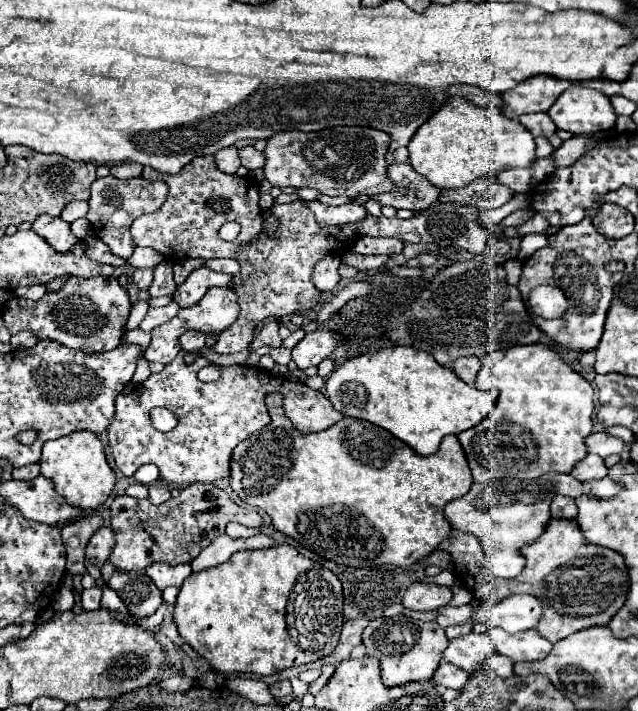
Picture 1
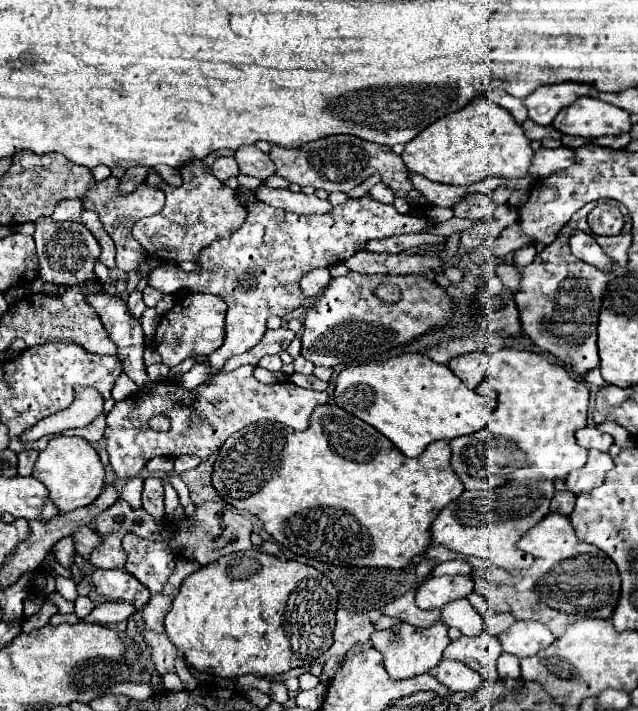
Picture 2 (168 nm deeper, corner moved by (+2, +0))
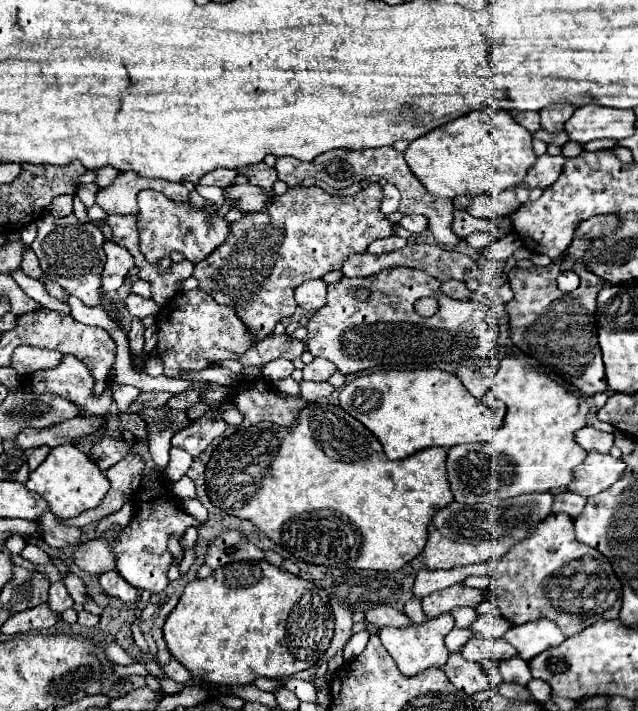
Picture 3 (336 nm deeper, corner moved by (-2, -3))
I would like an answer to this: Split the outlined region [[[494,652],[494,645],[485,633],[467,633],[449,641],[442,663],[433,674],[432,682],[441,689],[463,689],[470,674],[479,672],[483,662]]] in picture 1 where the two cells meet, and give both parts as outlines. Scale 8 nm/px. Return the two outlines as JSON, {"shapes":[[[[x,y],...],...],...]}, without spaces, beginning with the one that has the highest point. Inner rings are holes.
{"shapes":[[[[467,633],[449,641],[442,660],[468,673],[479,672],[483,662],[494,652],[494,645],[485,633]]],[[[442,661],[433,674],[432,682],[441,689],[461,690],[467,683],[469,677],[470,673],[468,671]]]]}

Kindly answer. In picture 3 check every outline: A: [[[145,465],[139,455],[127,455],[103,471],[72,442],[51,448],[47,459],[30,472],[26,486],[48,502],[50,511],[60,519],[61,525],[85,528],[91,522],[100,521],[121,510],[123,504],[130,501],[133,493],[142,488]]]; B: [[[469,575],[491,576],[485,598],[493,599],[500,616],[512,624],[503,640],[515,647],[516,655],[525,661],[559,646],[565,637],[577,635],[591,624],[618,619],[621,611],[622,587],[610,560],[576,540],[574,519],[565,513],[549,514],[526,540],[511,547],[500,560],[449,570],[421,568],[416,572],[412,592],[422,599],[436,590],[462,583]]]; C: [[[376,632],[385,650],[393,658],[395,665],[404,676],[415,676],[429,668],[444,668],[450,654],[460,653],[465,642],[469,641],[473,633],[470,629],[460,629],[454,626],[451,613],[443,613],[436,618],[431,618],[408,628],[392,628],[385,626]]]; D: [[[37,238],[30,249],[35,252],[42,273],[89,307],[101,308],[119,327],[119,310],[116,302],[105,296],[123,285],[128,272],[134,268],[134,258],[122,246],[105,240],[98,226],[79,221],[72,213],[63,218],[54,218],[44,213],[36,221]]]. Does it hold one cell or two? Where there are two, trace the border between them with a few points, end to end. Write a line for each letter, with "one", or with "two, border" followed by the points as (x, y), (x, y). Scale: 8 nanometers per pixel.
A: two, border (105, 471), (109, 488), (98, 504), (74, 517), (60, 519)
B: two, border (512, 626), (544, 617), (549, 619), (564, 637)
C: two, border (454, 627), (444, 636), (443, 641), (450, 653)
D: two, border (105, 240), (103, 250), (106, 260), (100, 275), (100, 288), (105, 294)

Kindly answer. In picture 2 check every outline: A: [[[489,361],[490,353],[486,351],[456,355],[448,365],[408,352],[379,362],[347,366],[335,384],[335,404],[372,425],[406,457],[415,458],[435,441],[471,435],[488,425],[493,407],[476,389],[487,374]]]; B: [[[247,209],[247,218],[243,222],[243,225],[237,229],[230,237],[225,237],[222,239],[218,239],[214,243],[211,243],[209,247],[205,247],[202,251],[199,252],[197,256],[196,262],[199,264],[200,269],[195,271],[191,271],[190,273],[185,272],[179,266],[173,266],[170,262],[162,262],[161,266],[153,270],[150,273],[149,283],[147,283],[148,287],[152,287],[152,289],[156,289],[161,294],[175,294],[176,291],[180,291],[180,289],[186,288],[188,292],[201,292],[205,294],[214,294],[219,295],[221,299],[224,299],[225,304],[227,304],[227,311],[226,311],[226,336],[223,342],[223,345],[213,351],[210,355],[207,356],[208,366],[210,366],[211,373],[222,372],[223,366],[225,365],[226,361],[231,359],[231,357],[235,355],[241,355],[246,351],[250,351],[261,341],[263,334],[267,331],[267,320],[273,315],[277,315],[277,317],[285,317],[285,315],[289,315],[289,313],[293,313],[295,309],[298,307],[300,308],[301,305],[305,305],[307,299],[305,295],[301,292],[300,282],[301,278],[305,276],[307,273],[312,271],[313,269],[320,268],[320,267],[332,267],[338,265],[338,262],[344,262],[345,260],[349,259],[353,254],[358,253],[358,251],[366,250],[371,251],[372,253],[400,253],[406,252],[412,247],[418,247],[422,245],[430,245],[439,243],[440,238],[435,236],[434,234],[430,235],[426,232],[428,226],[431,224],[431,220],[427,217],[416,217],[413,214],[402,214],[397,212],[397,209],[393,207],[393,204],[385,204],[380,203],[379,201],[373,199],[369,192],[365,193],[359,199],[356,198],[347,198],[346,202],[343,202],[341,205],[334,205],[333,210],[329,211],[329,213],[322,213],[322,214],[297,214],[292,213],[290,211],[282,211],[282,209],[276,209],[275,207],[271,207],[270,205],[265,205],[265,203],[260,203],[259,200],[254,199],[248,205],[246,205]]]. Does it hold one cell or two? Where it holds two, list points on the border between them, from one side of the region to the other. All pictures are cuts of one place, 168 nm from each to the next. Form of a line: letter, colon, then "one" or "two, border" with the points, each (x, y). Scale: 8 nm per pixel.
A: two, border (448, 365), (448, 368), (469, 388), (475, 390)
B: two, border (425, 232), (401, 232), (383, 238), (376, 238), (370, 240), (364, 246), (365, 249)

